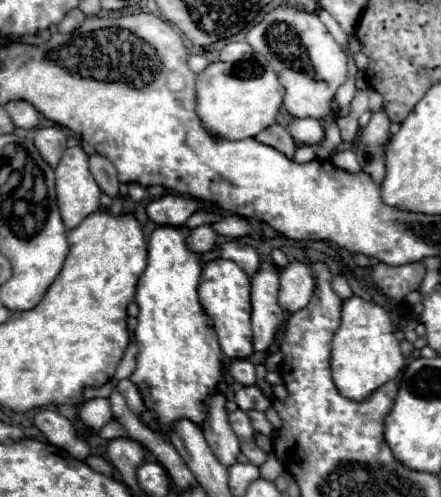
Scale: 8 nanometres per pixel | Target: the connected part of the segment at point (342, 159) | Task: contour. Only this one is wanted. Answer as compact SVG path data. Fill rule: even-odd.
M341 151L341 153L335 153L333 159L331 159L331 163L333 163L335 167L343 169L343 171L349 171L349 173L359 173L359 171L361 171L361 167L359 167L359 163L357 163L353 151Z

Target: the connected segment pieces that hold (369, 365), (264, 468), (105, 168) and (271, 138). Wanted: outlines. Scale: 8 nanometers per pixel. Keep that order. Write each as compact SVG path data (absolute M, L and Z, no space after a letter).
M359 297L343 301L341 327L333 337L331 351L331 373L337 391L351 401L365 401L381 385L397 379L405 367L405 357L401 355L399 341L393 335L393 325L389 311L377 303L367 303Z
M269 453L267 463L261 465L261 477L267 479L267 481L275 481L281 471L283 471L283 465L279 463L279 459L277 459L273 453Z
M91 155L89 167L91 167L91 173L93 173L97 185L101 187L101 191L107 193L109 197L119 197L119 181L117 181L113 163L101 155Z
M271 125L271 127L263 129L259 135L255 135L255 139L263 145L269 145L269 147L281 151L287 159L293 159L295 143L283 125Z

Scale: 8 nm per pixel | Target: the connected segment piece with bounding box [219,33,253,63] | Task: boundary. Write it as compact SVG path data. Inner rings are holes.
M247 33L244 39L235 38L230 40L229 38L230 37L221 40L226 41L224 47L221 49L221 53L219 53L219 59L221 59L221 61L231 61L231 63L235 63L235 61L239 61L243 55L253 53L253 47L247 43Z

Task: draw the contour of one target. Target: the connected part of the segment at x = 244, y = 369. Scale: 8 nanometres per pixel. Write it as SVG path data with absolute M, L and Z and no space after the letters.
M235 359L235 361L231 361L229 367L227 367L227 375L233 377L233 381L239 383L239 385L245 385L245 387L257 385L255 367L253 367L253 363L247 361L247 359Z

